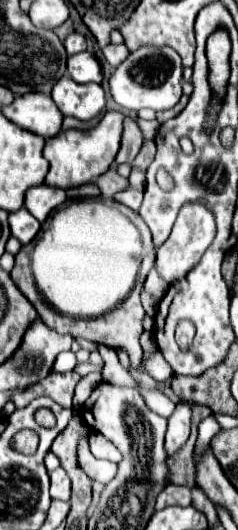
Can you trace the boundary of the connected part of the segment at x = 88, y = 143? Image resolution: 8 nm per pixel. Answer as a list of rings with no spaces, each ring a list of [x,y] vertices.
[[[108,110],[104,118],[98,122],[98,126],[90,130],[66,130],[54,136],[44,146],[44,158],[49,162],[49,171],[44,183],[56,188],[76,188],[80,184],[96,182],[98,176],[102,176],[110,164],[114,162],[118,148],[120,148],[120,136],[122,136],[122,112]]]

